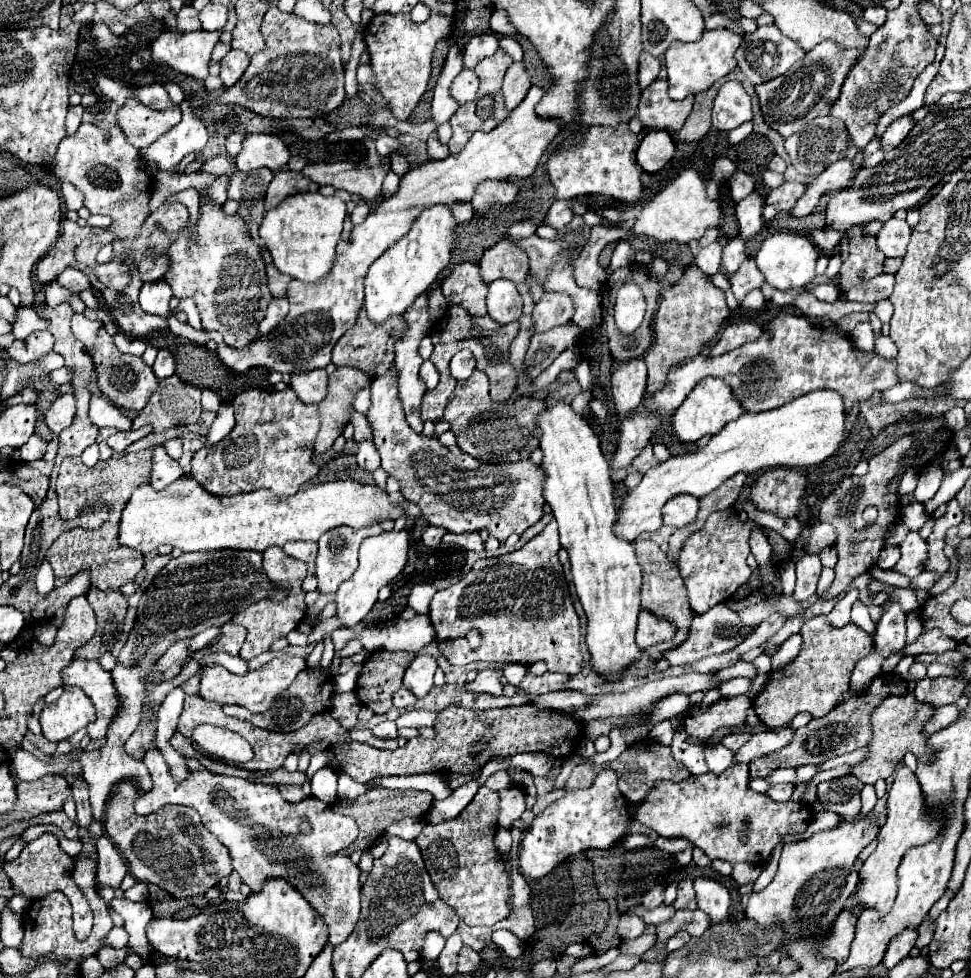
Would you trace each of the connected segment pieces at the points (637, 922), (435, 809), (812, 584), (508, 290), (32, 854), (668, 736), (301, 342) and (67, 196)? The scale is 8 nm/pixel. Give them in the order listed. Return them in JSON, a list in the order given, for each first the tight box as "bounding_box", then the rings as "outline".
[{"bounding_box":[617,915,645,939],"outline":[[[623,915],[619,919],[619,927],[617,933],[622,939],[635,939],[638,938],[645,929],[643,919],[636,915]]]},{"bounding_box":[427,779,481,823],"outline":[[[473,779],[473,781],[469,781],[469,785],[457,787],[447,799],[435,801],[433,807],[431,807],[429,813],[427,813],[427,821],[431,821],[431,823],[441,823],[441,821],[447,821],[447,819],[457,817],[457,815],[469,805],[469,801],[473,799],[479,783],[481,783],[481,781],[475,781],[475,779]]]},{"bounding_box":[793,555,821,601],"outline":[[[803,555],[797,561],[797,585],[793,591],[793,599],[807,601],[817,591],[817,581],[821,575],[821,561],[817,555]]]},{"bounding_box":[487,279,523,325],"outline":[[[497,279],[489,283],[487,313],[491,319],[507,325],[521,317],[521,309],[523,309],[523,301],[515,283],[509,283],[507,279]]]},{"bounding_box":[3,833,93,939],"outline":[[[51,833],[41,835],[37,841],[31,841],[25,845],[25,849],[21,851],[21,855],[9,863],[3,865],[5,873],[11,879],[11,887],[17,891],[17,895],[29,897],[31,899],[43,899],[45,895],[49,895],[51,891],[63,891],[71,905],[73,905],[73,931],[77,939],[87,939],[93,927],[93,913],[85,895],[81,893],[81,889],[75,885],[73,877],[71,877],[71,867],[73,867],[73,857],[67,855],[61,847],[59,847],[59,839]]]},{"bounding_box":[649,721,673,745],"outline":[[[661,721],[661,723],[655,723],[649,737],[661,745],[671,745],[671,739],[673,739],[673,727],[669,721]]]},{"bounding_box":[217,85,561,373],"outline":[[[533,85],[525,99],[509,113],[509,117],[497,125],[493,131],[477,131],[457,155],[449,155],[443,161],[423,163],[401,177],[399,189],[393,197],[383,201],[373,209],[361,225],[355,225],[347,241],[339,241],[337,257],[329,275],[317,283],[291,281],[287,289],[287,299],[291,303],[289,315],[265,337],[259,337],[245,349],[235,349],[226,345],[222,336],[218,336],[217,356],[231,371],[245,373],[249,367],[261,365],[279,373],[299,373],[331,363],[331,349],[337,339],[353,327],[357,311],[363,305],[363,279],[369,265],[397,239],[401,239],[417,215],[431,205],[455,201],[471,201],[473,189],[483,179],[513,179],[529,177],[541,161],[541,155],[549,143],[561,131],[561,119],[541,119],[535,113],[535,105],[545,95],[545,89]]]},{"bounding_box":[61,183,83,211],"outline":[[[61,183],[61,195],[63,195],[63,199],[65,199],[67,209],[79,211],[79,209],[83,207],[83,193],[77,191],[71,183]]]}]

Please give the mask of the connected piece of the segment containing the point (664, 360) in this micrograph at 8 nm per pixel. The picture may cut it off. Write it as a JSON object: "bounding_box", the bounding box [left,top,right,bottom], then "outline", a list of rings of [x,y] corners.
{"bounding_box":[645,265,729,391],"outline":[[[689,265],[683,271],[683,279],[679,279],[673,285],[665,285],[661,289],[661,303],[653,317],[653,347],[645,353],[645,363],[649,367],[649,381],[647,391],[657,391],[665,385],[667,369],[675,361],[693,359],[701,353],[701,349],[715,339],[715,335],[721,331],[721,323],[729,315],[729,307],[725,303],[725,293],[717,289],[711,279],[697,269],[695,265]]]}

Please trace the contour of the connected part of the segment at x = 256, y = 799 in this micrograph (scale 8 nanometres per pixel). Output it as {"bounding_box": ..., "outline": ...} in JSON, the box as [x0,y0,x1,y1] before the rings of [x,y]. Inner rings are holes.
{"bounding_box":[135,747,361,945],"outline":[[[153,747],[143,751],[141,759],[151,773],[153,787],[135,799],[135,811],[139,815],[149,815],[167,803],[193,807],[201,815],[203,825],[229,849],[233,869],[251,891],[257,891],[269,877],[283,877],[305,895],[319,915],[323,915],[333,945],[343,943],[351,935],[359,917],[361,869],[349,857],[335,857],[337,851],[347,849],[357,839],[357,823],[351,817],[335,811],[317,797],[289,803],[273,785],[215,775],[207,769],[189,771],[183,781],[177,781],[159,749]],[[301,817],[311,821],[315,833],[307,837],[299,835],[297,821]]]}

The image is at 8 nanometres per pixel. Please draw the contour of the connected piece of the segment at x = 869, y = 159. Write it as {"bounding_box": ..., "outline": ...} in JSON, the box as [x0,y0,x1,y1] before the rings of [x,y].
{"bounding_box":[861,139,883,167],"outline":[[[873,139],[861,155],[861,167],[875,167],[877,163],[881,163],[883,159],[883,151],[879,149],[879,139]]]}

